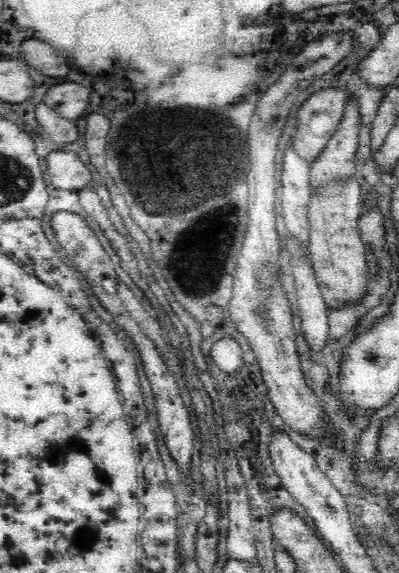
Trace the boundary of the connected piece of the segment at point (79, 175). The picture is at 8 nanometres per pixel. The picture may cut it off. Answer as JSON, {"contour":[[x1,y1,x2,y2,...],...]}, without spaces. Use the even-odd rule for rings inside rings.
{"contour":[[53,150,47,156,45,177,57,190,82,191,91,181,85,163,73,151]]}

